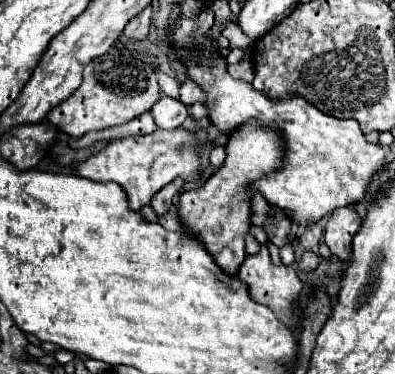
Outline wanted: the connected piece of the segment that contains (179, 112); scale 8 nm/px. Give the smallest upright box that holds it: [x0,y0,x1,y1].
[151,97,189,129]

